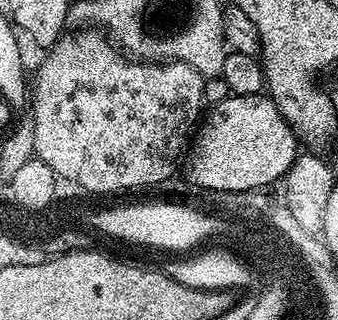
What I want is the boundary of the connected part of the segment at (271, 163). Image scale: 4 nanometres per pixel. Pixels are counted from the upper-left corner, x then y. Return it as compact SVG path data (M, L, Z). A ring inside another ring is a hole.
M229 95L206 113L190 143L185 168L187 164L187 176L199 188L247 192L285 177L299 155L297 146L298 136L270 96Z

